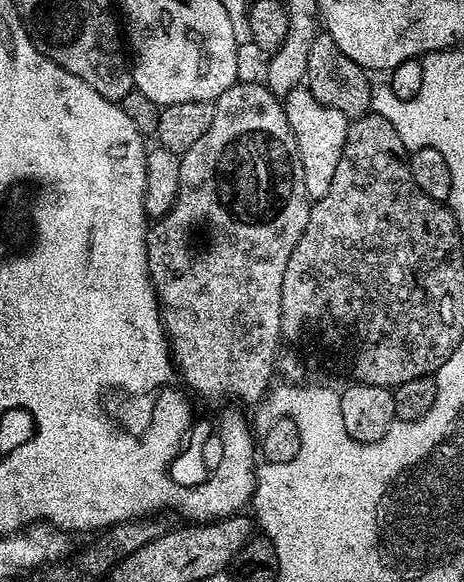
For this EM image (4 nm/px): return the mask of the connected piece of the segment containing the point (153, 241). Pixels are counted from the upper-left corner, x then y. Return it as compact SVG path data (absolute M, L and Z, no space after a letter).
M237 82L230 85L214 103L216 109L214 122L210 122L210 130L206 130L206 134L202 134L202 138L198 138L198 142L194 142L194 146L190 146L190 150L180 156L178 194L174 206L165 216L159 217L153 223L156 225L148 228L148 273L156 291L156 299L160 302L160 321L164 323L164 335L168 338L175 371L179 379L180 376L184 379L183 387L189 393L197 392L204 400L241 400L242 403L252 406L264 399L273 383L272 371L275 373L278 368L276 347L282 344L282 274L286 274L286 262L290 262L290 254L294 246L298 246L302 230L306 230L310 201L306 194L306 178L302 178L298 142L294 142L294 130L290 130L290 122L286 122L281 97L271 92L263 83Z

